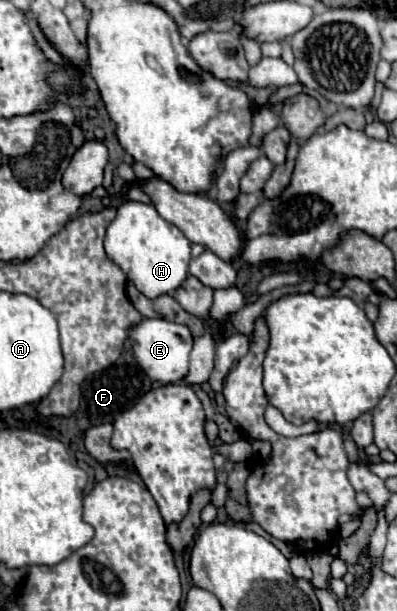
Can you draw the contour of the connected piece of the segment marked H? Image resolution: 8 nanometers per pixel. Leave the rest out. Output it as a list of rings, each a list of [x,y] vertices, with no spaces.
[[[125,202],[117,208],[115,220],[107,228],[105,252],[111,260],[117,260],[127,278],[137,286],[147,298],[157,298],[161,294],[173,294],[175,288],[189,276],[187,266],[191,260],[189,240],[185,234],[165,218],[161,218],[151,204]]]

